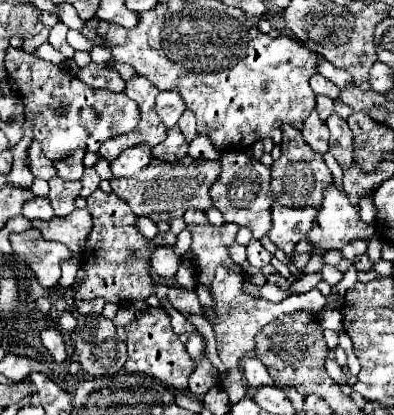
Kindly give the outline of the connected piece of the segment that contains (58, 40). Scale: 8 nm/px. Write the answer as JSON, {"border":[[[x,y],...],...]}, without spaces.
{"border":[[[58,22],[52,30],[50,30],[50,44],[56,48],[56,50],[60,50],[66,58],[72,58],[74,56],[74,50],[72,50],[72,46],[66,42],[66,32],[68,32],[68,26],[64,26],[62,22]]]}

